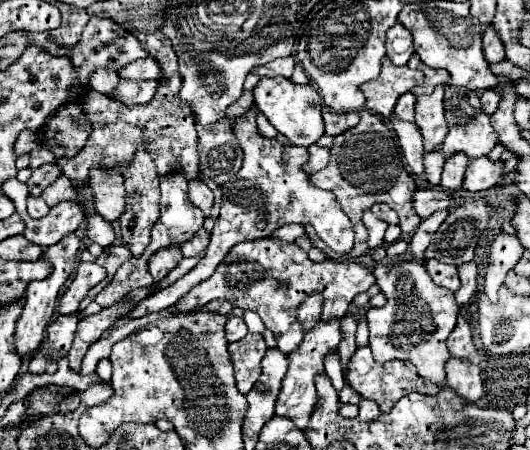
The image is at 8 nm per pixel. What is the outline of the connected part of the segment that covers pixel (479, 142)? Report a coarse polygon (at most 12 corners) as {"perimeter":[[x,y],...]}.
{"perimeter":[[445,88],[443,154],[487,156],[497,134],[473,90]]}

